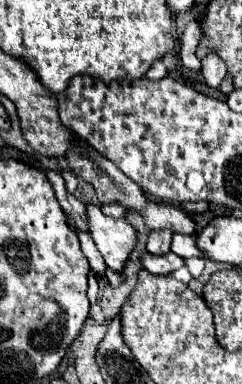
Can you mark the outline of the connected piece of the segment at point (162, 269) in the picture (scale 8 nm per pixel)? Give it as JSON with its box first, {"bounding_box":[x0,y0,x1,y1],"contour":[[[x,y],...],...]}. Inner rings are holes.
{"bounding_box":[142,253,184,275],"contour":[[[144,253],[142,255],[142,265],[144,269],[148,269],[154,275],[170,275],[172,271],[180,269],[184,265],[182,257],[178,257],[176,253],[166,253],[166,255],[152,255],[152,253]]]}

